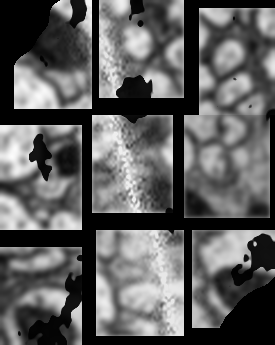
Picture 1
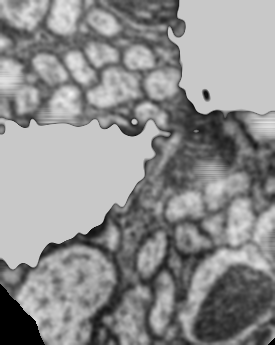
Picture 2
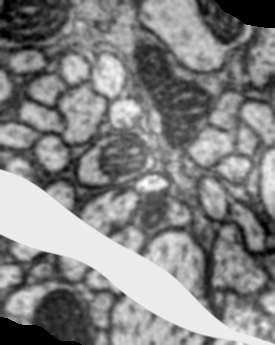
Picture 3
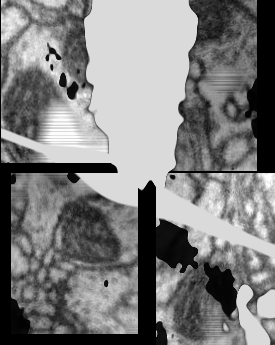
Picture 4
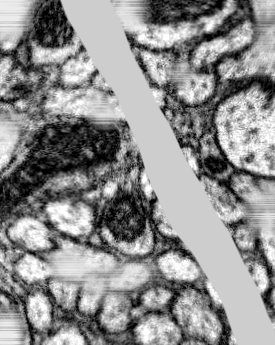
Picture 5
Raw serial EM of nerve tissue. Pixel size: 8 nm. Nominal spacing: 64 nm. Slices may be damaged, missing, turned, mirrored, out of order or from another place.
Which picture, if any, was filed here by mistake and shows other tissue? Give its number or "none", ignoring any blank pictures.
4

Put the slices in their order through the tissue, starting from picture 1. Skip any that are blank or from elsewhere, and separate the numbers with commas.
1, 3, 2, 5

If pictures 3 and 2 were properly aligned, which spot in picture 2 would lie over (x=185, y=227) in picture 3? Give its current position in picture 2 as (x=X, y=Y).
(x=109, y=258)

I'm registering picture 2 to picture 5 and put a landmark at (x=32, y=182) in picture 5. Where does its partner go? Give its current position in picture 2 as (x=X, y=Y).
(x=193, y=121)

